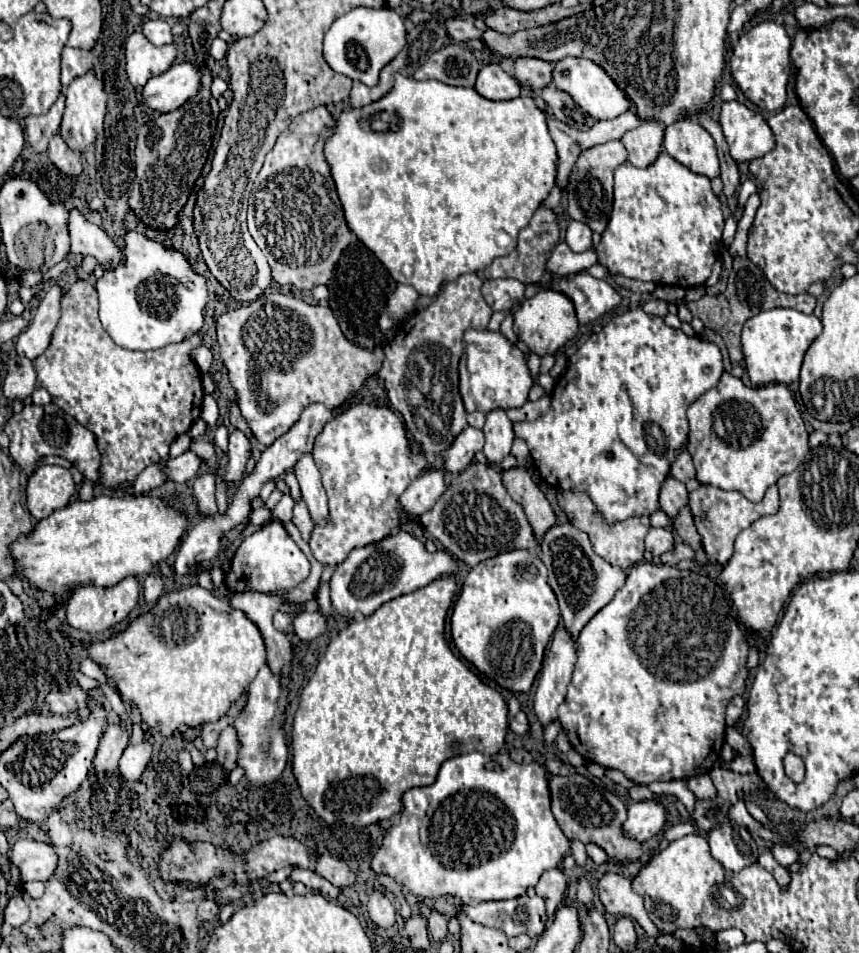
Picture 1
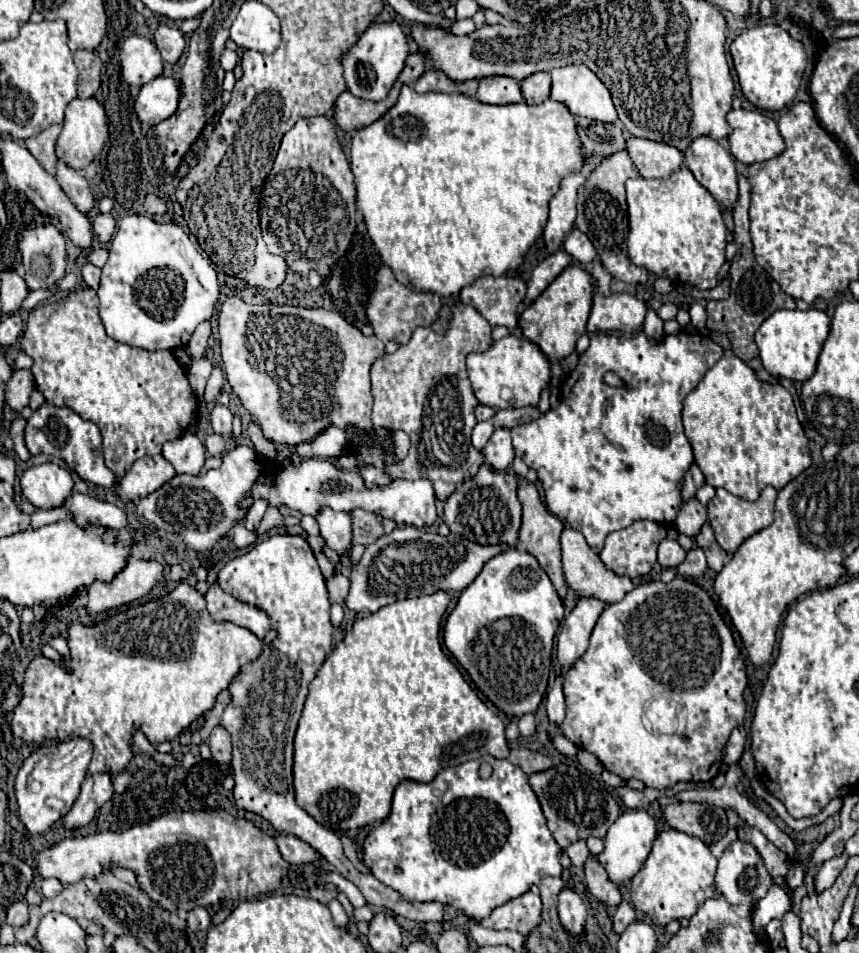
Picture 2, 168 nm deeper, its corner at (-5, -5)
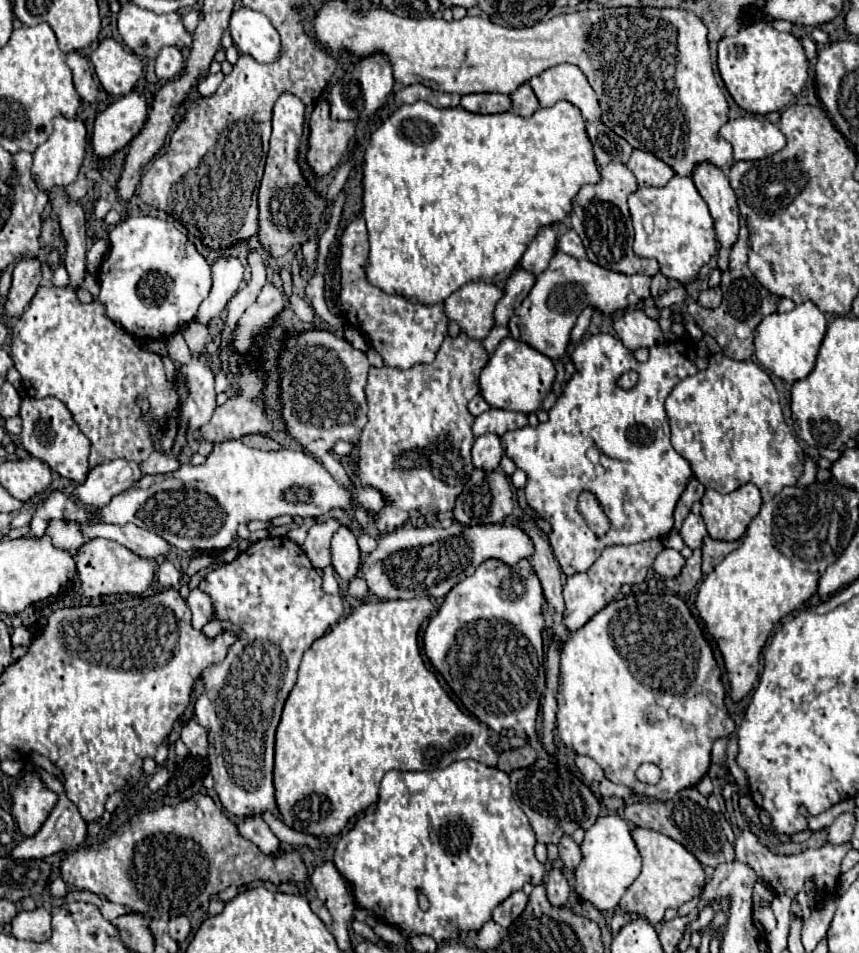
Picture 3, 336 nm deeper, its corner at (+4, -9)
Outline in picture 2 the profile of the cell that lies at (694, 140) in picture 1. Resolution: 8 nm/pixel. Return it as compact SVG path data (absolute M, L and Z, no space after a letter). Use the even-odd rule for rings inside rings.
M700 136L684 150L684 164L694 178L726 208L732 208L738 196L736 166L732 154L714 138Z

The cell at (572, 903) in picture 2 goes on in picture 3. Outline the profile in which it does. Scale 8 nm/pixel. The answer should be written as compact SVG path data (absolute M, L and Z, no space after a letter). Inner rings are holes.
M551 868L551 870L547 872L545 888L547 888L549 902L551 902L553 906L565 906L565 904L567 904L567 896L569 896L571 888L569 888L567 878L563 876L563 872L561 872L559 868Z

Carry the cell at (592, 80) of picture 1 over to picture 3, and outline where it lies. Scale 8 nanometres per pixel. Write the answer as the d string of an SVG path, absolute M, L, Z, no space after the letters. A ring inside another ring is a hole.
M559 64L529 80L539 104L553 106L559 100L573 102L587 122L601 116L597 94L587 82L585 74L573 64Z

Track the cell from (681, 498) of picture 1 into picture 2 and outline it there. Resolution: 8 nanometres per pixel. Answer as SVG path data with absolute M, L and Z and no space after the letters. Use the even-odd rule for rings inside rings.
M690 498L690 500L680 504L680 510L678 510L674 526L682 534L694 538L704 522L706 522L706 506L702 506L696 498Z

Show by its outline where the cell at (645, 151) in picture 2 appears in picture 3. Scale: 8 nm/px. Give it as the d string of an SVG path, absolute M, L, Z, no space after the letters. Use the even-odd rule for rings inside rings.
M633 150L627 166L635 174L639 186L665 186L675 176L665 162L643 150Z

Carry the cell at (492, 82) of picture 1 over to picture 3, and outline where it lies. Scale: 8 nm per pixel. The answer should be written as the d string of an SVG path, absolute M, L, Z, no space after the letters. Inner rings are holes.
M467 94L467 96L461 96L461 108L477 114L509 112L511 98L507 94Z

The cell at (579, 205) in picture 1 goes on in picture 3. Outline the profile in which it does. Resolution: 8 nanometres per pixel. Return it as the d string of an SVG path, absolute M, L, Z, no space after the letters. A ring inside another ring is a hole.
M609 162L601 168L601 182L587 184L573 200L571 226L581 236L587 250L587 258L603 268L611 268L623 274L647 274L653 276L659 270L659 262L651 258L639 258L633 252L633 224L627 208L627 198L637 190L633 172L621 162Z

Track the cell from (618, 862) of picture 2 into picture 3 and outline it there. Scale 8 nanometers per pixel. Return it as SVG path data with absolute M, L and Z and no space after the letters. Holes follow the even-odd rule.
M617 814L597 818L597 822L585 832L581 852L583 858L575 868L575 892L583 900L591 902L599 912L613 910L625 894L627 886L631 886L631 882L635 882L641 872L641 856L631 838L629 824Z

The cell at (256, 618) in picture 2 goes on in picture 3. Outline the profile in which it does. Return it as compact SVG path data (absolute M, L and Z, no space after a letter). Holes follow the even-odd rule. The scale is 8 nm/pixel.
M191 590L189 592L189 598L187 598L187 606L193 614L191 618L191 624L195 630L201 630L205 626L205 622L213 620L213 604L211 604L211 598L201 592L201 590Z

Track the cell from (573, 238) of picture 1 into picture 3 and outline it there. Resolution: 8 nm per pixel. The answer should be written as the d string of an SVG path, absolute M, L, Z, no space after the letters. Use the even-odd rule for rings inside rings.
M569 228L567 232L563 232L557 250L565 252L565 254L571 254L571 256L575 256L575 258L585 258L583 242L581 242L581 238L575 234L575 230L571 230L571 228Z

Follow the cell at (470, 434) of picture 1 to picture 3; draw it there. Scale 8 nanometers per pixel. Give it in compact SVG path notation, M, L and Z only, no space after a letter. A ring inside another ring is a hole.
M489 408L487 412L479 414L473 424L473 434L497 434L503 436L509 430L519 430L527 426L527 414L523 412L509 412L509 410L499 410L499 408Z

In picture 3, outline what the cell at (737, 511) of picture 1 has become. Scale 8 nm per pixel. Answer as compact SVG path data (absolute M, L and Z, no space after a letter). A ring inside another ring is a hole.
M743 484L731 494L705 490L701 498L701 516L707 532L715 540L739 540L749 522L759 514L763 500L755 484Z

